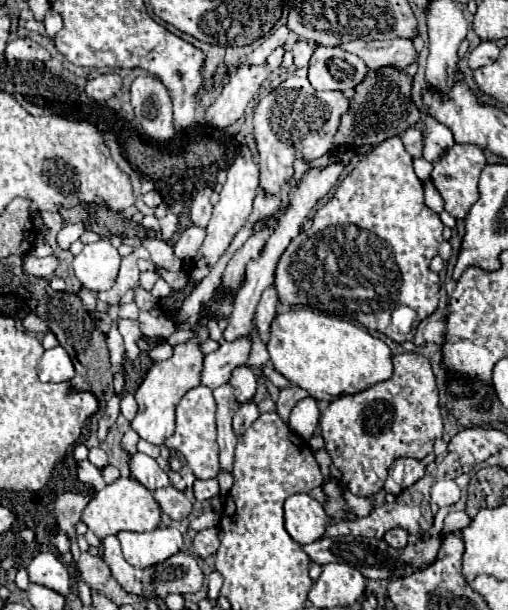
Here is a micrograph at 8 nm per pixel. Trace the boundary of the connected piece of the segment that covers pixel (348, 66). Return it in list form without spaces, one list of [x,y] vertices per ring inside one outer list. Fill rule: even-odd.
[[[316,47],[308,65],[308,81],[316,91],[350,91],[366,77],[366,63],[340,47]]]

